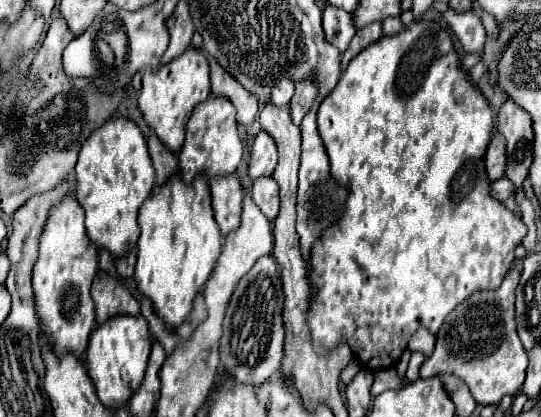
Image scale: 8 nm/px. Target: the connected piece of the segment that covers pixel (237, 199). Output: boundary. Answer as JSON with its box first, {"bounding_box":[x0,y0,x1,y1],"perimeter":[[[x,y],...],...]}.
{"bounding_box":[209,174,243,236],"perimeter":[[[231,174],[231,178],[215,178],[215,182],[209,184],[211,184],[215,220],[221,228],[221,236],[227,236],[241,222],[243,186],[239,174]]]}

